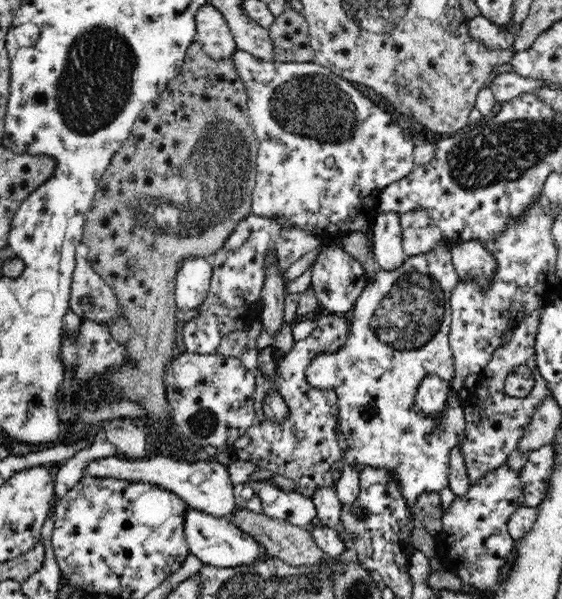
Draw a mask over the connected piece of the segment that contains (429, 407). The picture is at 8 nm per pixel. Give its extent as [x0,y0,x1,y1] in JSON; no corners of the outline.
[415,374,451,417]

